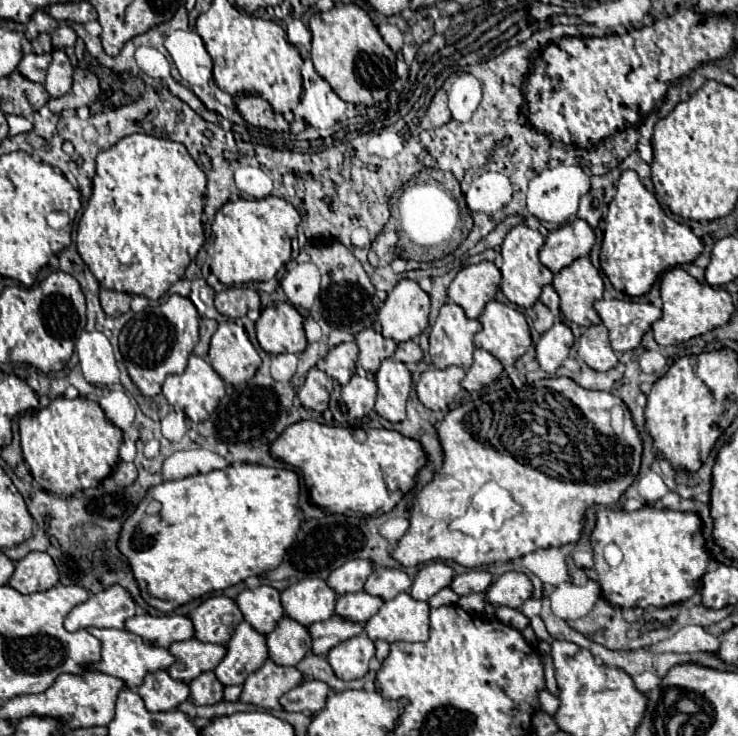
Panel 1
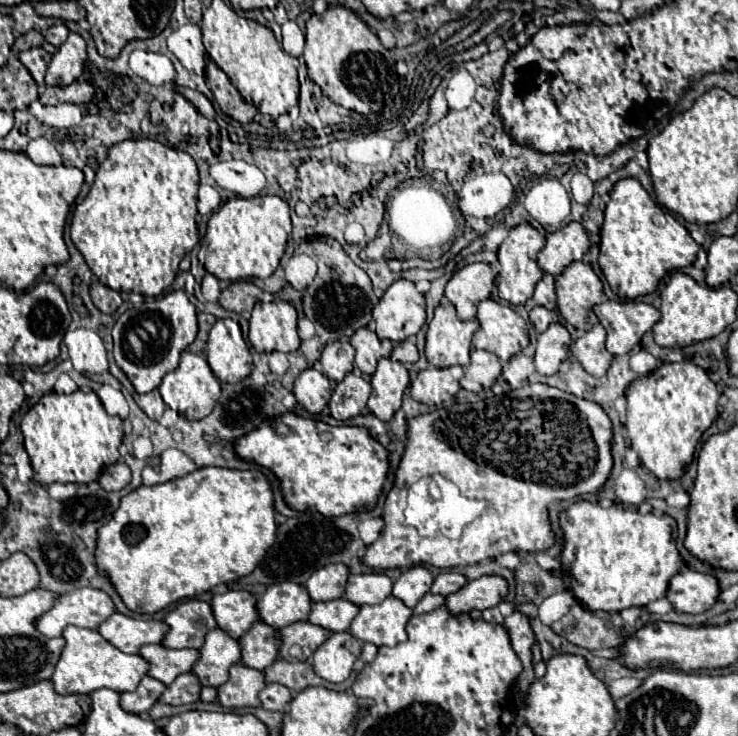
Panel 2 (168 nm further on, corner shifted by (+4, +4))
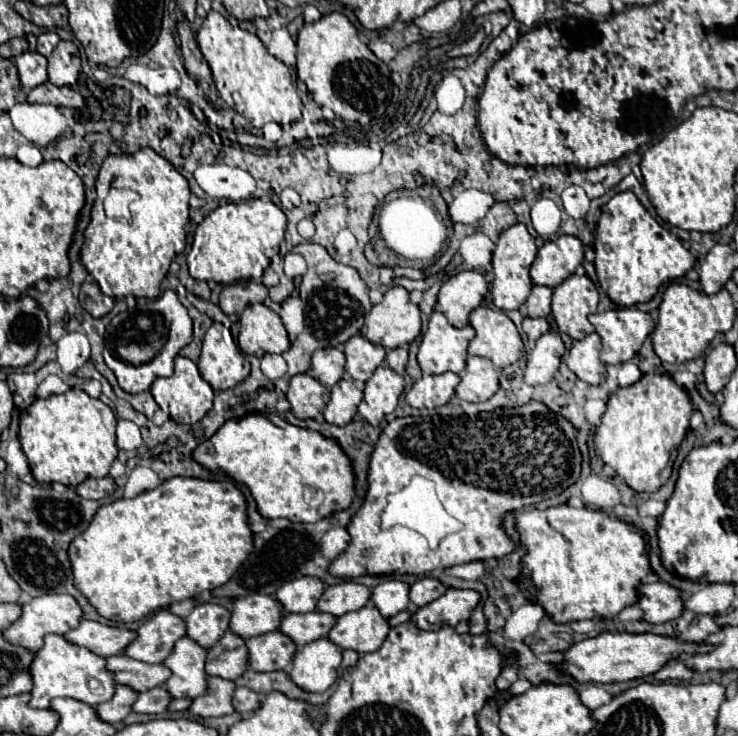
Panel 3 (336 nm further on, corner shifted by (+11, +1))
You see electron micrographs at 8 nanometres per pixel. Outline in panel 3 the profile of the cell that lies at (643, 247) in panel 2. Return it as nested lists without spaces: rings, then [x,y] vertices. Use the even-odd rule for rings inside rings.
[[[630,190],[618,192],[602,206],[602,216],[594,234],[594,252],[598,282],[618,306],[648,302],[664,282],[684,276],[696,262],[690,250],[684,248],[670,230],[658,224]]]

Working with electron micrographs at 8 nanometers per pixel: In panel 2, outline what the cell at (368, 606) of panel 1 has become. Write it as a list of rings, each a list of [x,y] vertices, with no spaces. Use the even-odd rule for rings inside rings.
[[[333,599],[327,603],[313,603],[309,611],[309,623],[327,629],[327,631],[347,631],[355,615],[359,613],[359,607],[353,603],[347,603],[347,599]]]

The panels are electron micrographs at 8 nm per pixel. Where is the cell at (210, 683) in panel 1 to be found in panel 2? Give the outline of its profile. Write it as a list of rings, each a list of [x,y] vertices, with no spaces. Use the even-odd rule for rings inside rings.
[[[185,673],[185,675],[179,675],[171,685],[167,685],[159,701],[167,705],[187,705],[187,703],[199,701],[199,691],[201,691],[199,679],[195,679],[195,675],[191,673]]]

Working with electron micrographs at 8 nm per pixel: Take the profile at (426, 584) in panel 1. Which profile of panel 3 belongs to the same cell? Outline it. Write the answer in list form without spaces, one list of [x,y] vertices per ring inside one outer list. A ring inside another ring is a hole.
[[[386,580],[372,590],[372,604],[380,610],[382,616],[390,618],[408,608],[410,604],[408,590],[410,590],[410,584],[402,580]]]

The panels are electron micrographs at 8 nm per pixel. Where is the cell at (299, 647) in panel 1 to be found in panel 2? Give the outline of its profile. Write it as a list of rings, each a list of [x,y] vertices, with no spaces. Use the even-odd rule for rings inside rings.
[[[255,621],[249,631],[237,639],[237,643],[241,647],[241,665],[259,671],[269,667],[279,653],[275,631],[271,631],[271,627],[263,627],[259,621]]]

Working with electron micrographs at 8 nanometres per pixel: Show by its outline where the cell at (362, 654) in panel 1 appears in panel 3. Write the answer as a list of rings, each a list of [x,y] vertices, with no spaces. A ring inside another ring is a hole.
[[[320,638],[302,646],[292,662],[290,678],[298,686],[308,692],[324,692],[338,678],[342,650],[330,638]]]

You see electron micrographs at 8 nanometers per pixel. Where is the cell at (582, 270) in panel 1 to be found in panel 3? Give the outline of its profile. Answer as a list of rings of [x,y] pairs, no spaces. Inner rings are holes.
[[[572,274],[552,290],[552,316],[558,330],[572,340],[580,340],[594,332],[588,316],[598,308],[598,290],[588,276]]]

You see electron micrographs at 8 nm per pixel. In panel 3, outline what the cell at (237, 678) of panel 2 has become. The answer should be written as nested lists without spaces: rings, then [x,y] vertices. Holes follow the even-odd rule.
[[[210,676],[208,678],[208,692],[194,698],[190,712],[194,712],[196,716],[202,716],[202,718],[234,714],[236,712],[232,706],[234,692],[236,692],[236,684],[232,680]]]

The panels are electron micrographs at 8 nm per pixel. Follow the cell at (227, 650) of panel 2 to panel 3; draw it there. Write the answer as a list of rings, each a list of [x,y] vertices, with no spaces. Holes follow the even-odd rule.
[[[188,636],[180,638],[174,646],[174,652],[164,660],[172,670],[172,676],[166,680],[166,688],[172,698],[198,698],[208,686],[208,674],[204,670],[204,658],[208,650],[192,642]]]

